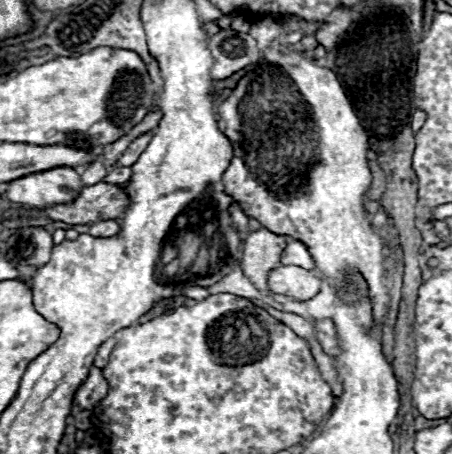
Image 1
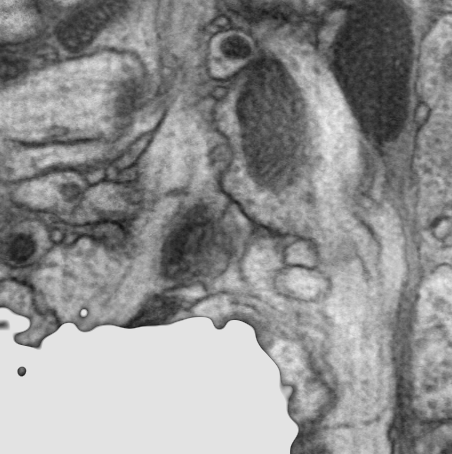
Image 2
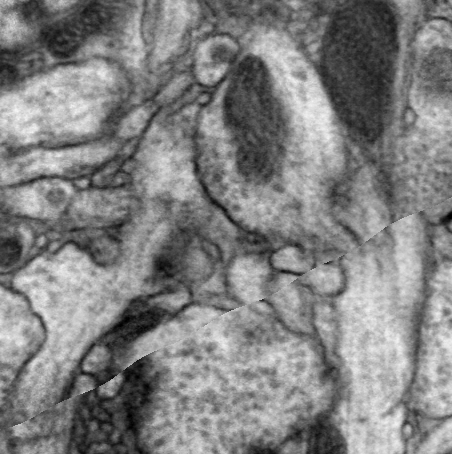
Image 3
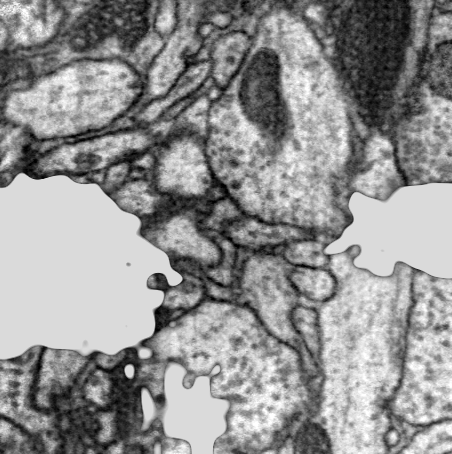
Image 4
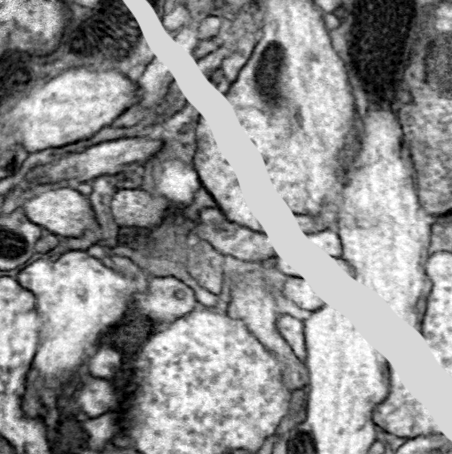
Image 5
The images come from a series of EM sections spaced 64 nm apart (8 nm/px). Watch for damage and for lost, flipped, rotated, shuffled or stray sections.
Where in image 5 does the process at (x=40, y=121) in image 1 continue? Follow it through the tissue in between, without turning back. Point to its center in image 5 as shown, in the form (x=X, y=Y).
(x=74, y=106)

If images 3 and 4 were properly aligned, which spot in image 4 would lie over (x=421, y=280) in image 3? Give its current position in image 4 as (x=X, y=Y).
(x=407, y=286)

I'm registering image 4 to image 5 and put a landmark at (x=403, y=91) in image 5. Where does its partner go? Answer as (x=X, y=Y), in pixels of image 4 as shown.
(x=397, y=96)

